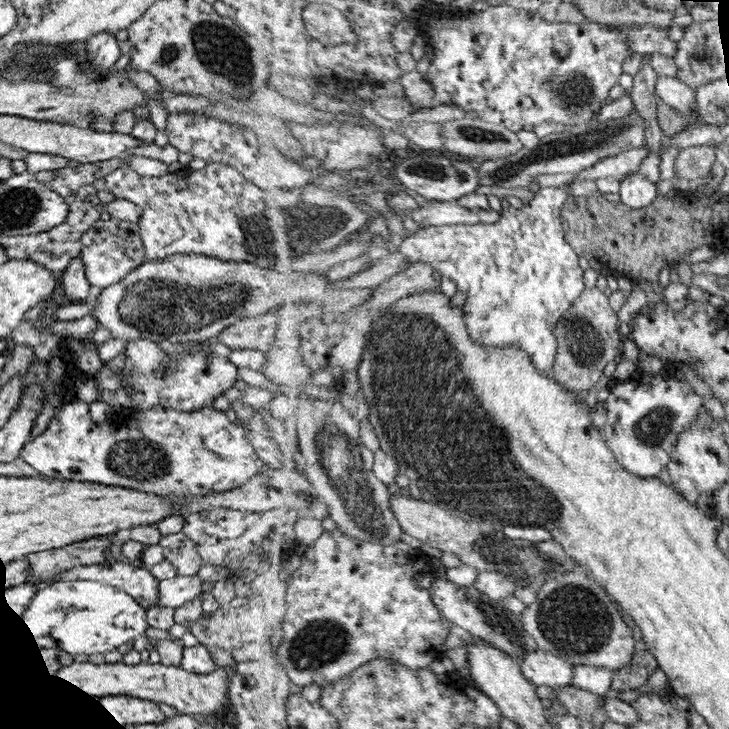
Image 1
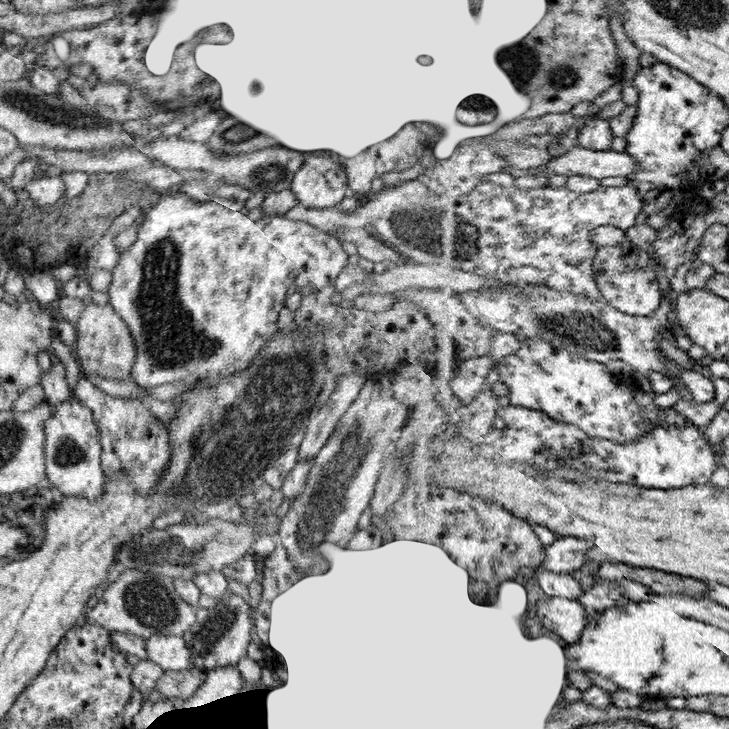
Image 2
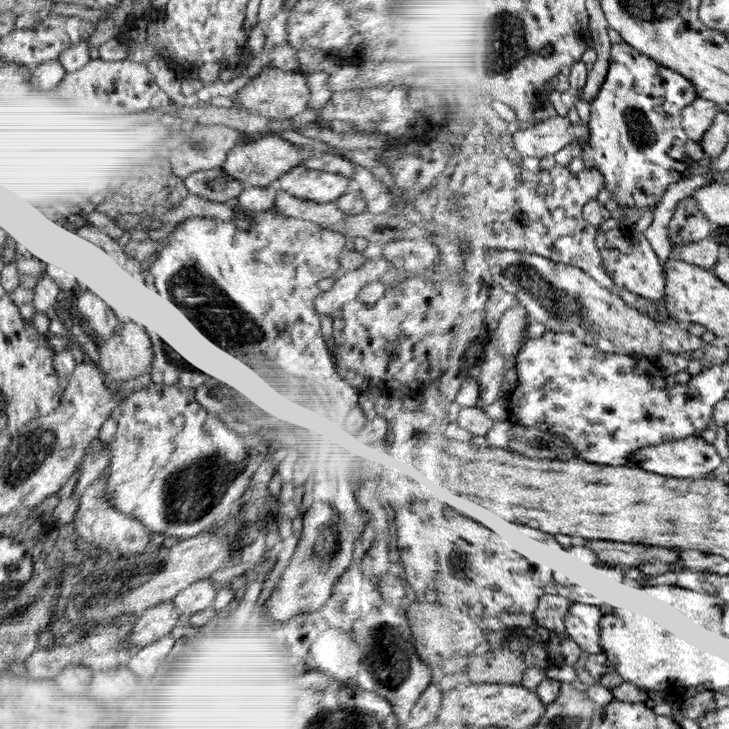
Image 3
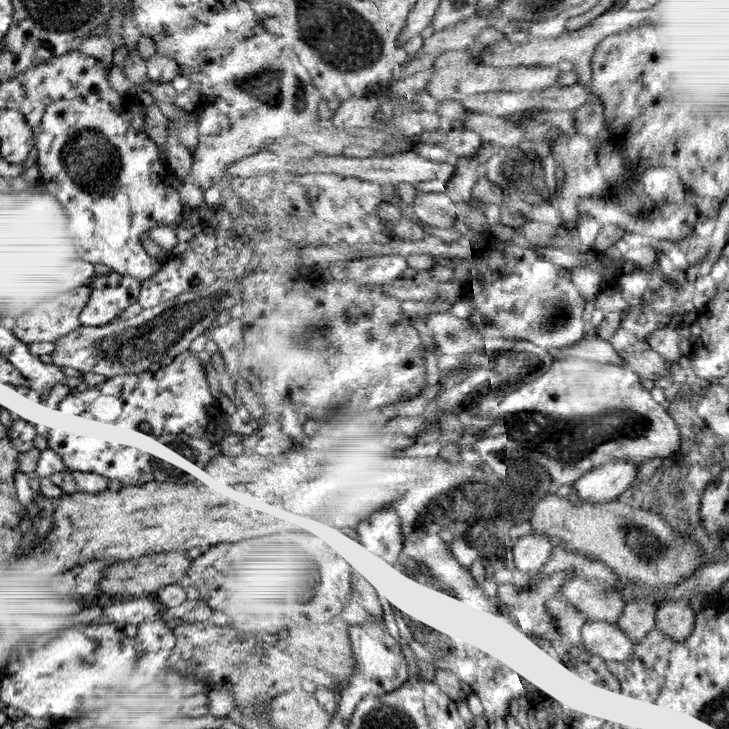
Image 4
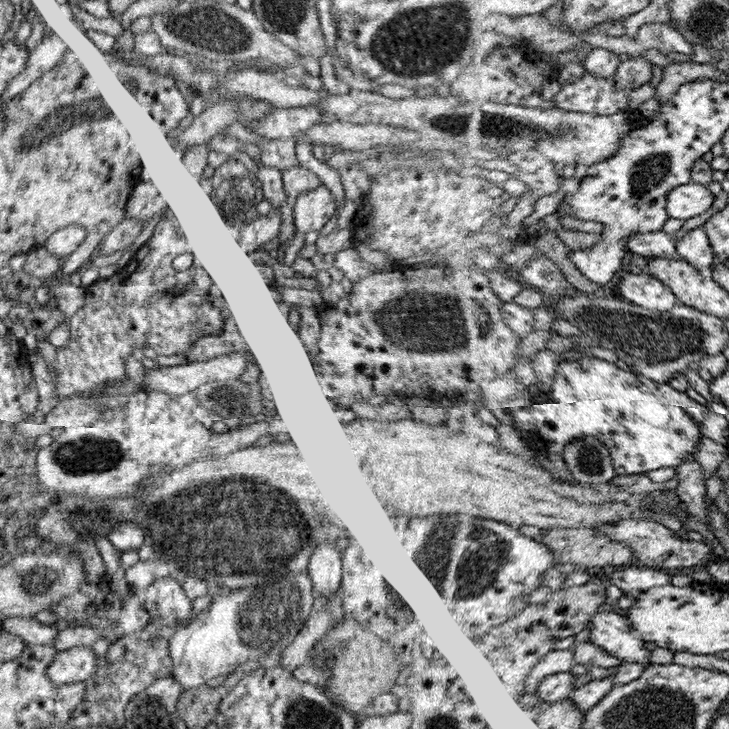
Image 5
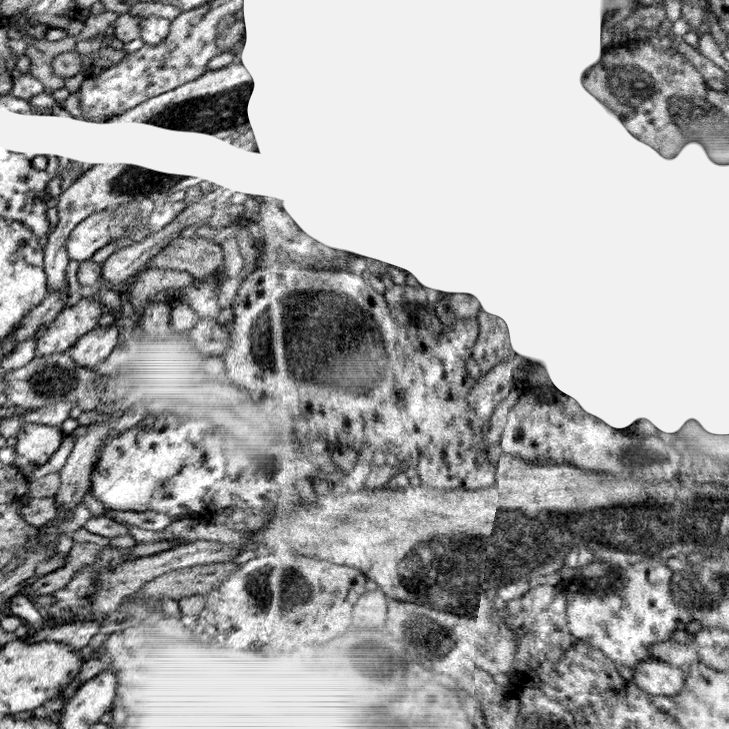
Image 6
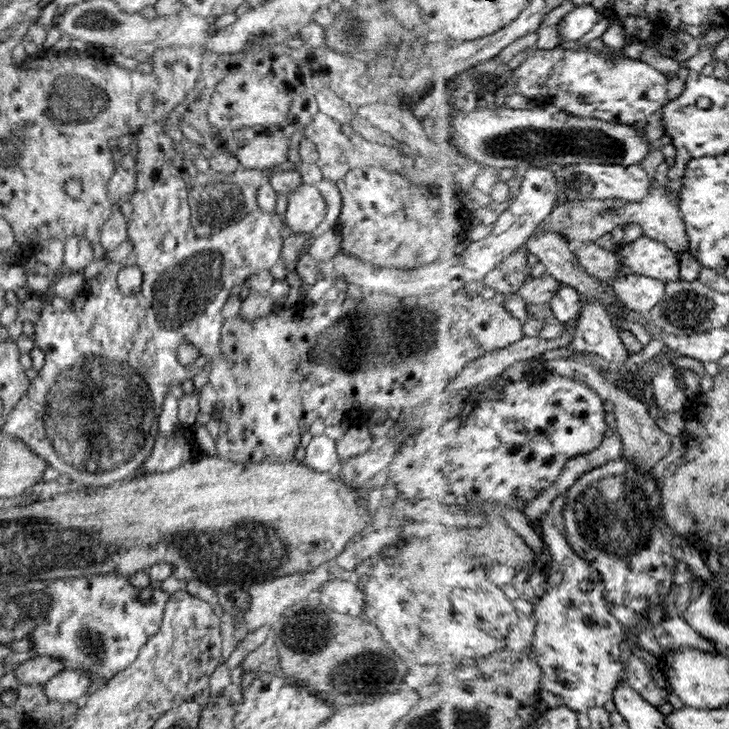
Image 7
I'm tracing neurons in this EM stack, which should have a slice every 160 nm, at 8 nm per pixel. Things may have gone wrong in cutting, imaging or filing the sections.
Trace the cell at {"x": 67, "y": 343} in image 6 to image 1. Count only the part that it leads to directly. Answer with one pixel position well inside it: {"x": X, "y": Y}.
{"x": 5, "y": 294}

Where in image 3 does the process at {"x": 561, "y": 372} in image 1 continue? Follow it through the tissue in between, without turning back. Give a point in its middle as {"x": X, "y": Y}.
{"x": 128, "y": 352}

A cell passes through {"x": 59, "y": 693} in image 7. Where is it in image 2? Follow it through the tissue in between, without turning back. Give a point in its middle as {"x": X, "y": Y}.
{"x": 170, "y": 653}

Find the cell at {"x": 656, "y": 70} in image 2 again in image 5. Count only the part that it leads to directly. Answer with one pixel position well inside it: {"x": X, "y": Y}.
{"x": 629, "y": 188}

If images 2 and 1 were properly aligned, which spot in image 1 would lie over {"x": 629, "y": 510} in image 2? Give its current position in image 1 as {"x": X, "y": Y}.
{"x": 116, "y": 494}

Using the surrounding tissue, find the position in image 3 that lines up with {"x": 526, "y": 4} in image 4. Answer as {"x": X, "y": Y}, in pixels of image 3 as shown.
{"x": 205, "y": 40}

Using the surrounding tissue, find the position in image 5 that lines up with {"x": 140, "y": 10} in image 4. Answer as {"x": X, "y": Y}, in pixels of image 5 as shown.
{"x": 624, "y": 24}

